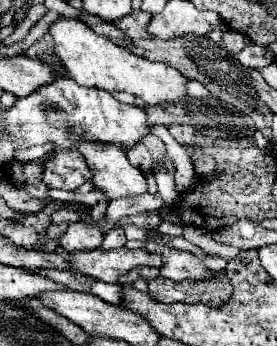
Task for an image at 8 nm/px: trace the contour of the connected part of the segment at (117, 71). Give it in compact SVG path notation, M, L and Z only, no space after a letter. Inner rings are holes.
M61 19L51 25L49 33L55 39L55 55L61 59L69 77L83 87L103 89L107 93L125 91L141 99L143 105L177 103L187 97L187 77L165 63L153 63L135 53L113 45L107 37L97 35L87 23L79 19Z

